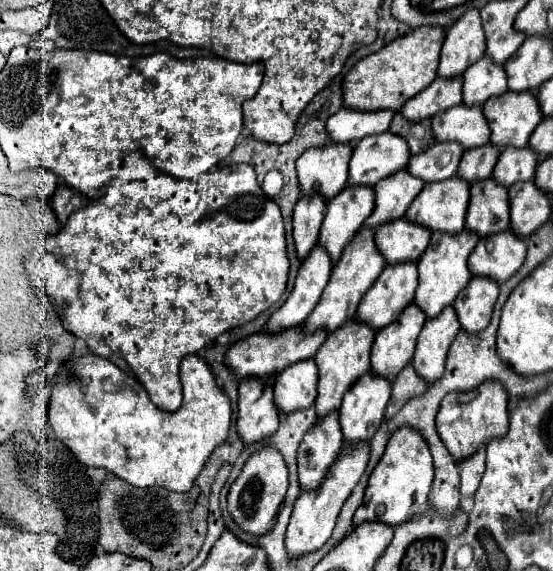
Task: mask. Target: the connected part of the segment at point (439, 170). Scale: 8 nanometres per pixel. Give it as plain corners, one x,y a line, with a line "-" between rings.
435,142
427,152
411,156
407,172
425,184
447,180
455,174
463,148
455,142

